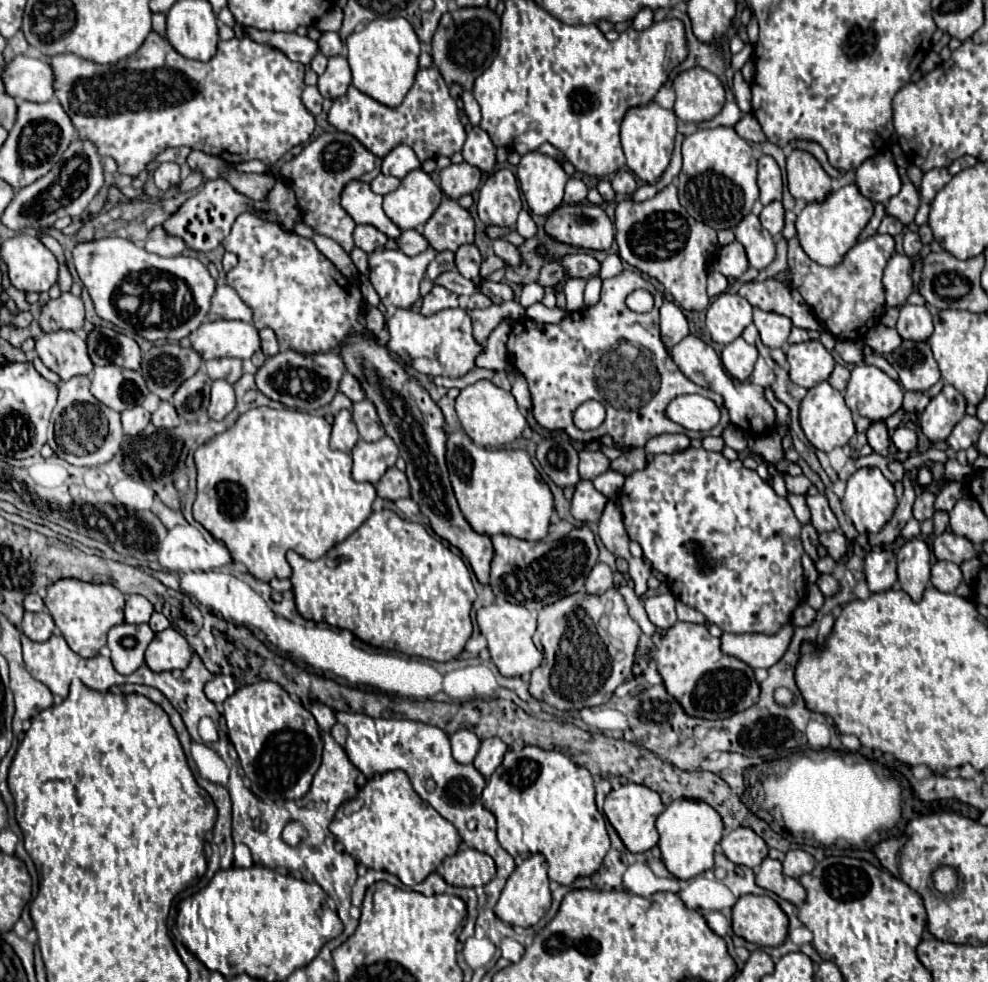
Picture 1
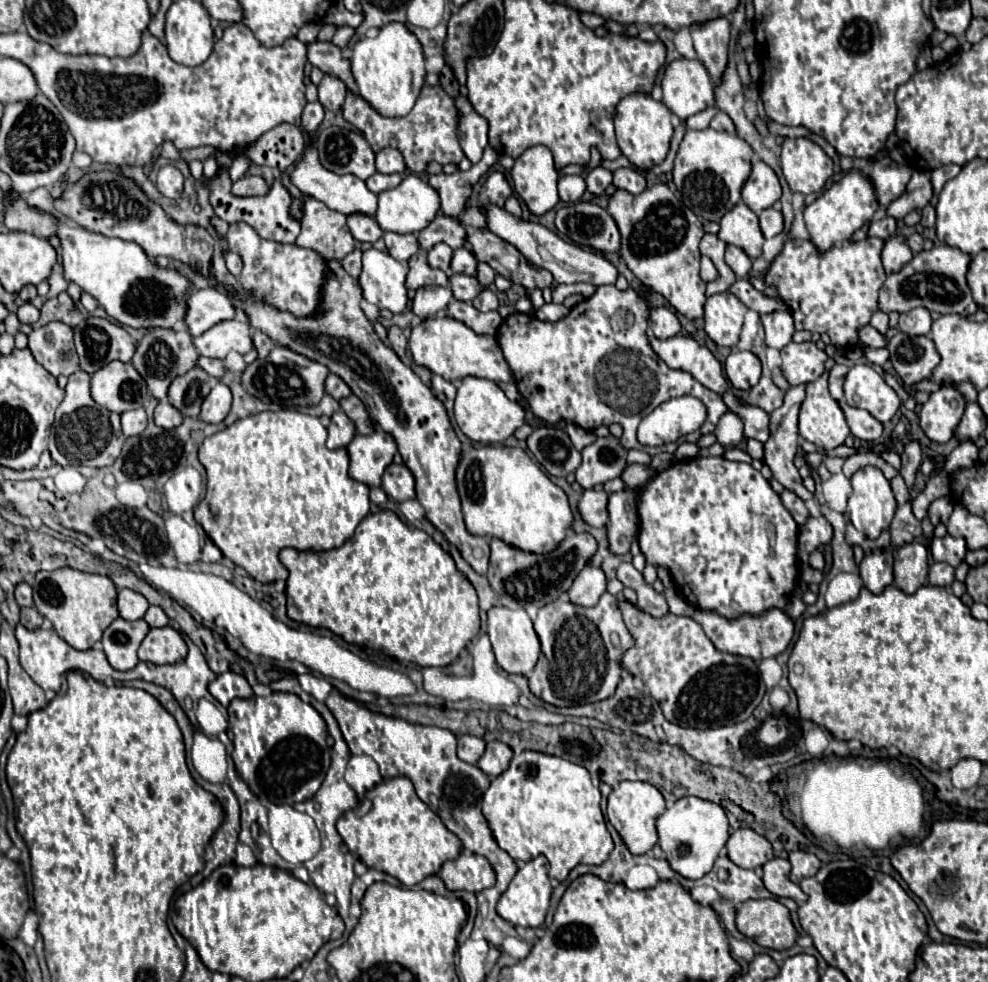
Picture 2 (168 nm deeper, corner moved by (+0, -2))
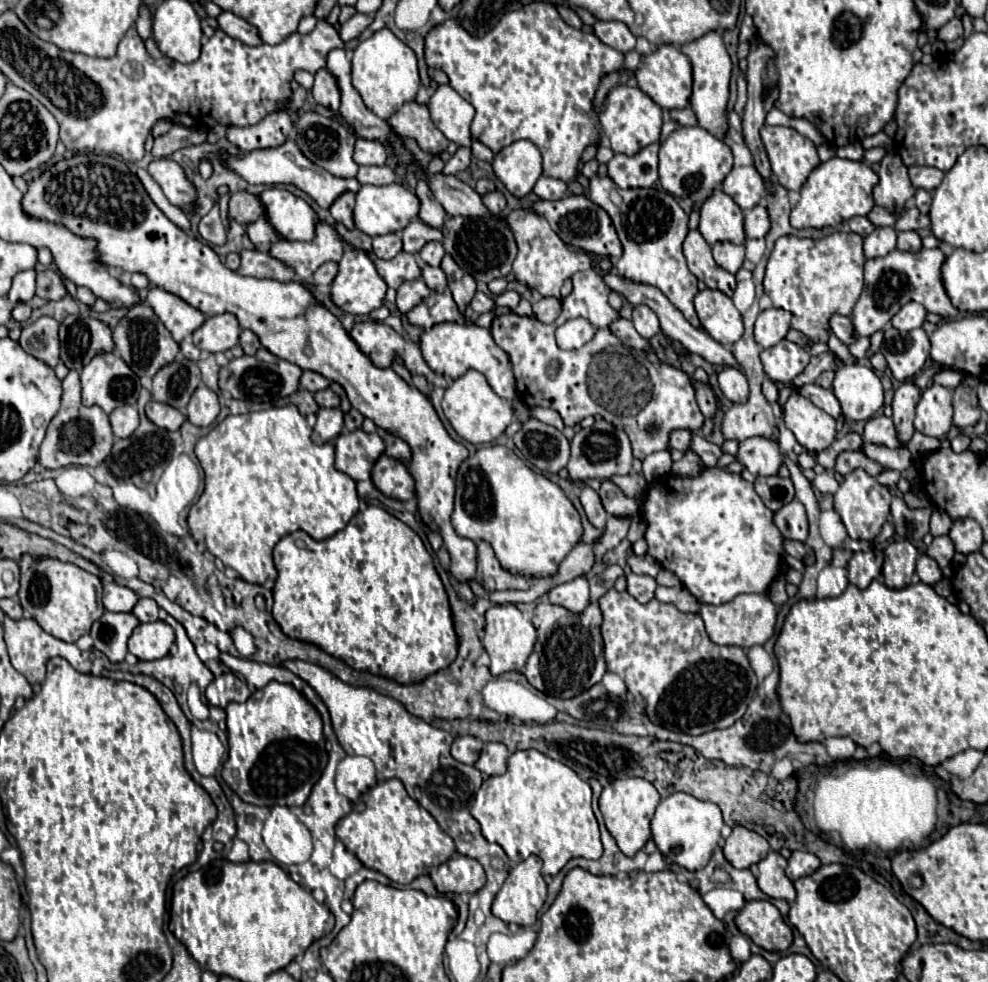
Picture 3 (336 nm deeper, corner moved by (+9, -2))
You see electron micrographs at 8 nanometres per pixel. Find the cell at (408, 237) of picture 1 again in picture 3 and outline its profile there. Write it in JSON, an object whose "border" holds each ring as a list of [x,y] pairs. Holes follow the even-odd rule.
{"border":[[[384,234],[384,236],[374,236],[374,254],[382,260],[394,258],[402,250],[402,238],[400,234]]]}

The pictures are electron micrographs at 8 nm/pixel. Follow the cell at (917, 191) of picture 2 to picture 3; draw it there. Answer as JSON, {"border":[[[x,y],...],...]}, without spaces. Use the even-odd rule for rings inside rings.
{"border":[[[874,206],[872,212],[868,214],[868,220],[872,224],[876,224],[876,226],[894,226],[896,218],[898,218],[898,214],[894,214],[894,212],[890,212],[890,210],[882,208],[882,206]]]}

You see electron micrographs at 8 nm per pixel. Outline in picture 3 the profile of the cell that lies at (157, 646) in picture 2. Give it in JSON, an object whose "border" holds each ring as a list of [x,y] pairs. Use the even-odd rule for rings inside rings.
{"border":[[[156,620],[136,626],[136,632],[132,632],[128,640],[128,650],[138,660],[158,660],[170,652],[172,644],[174,630],[166,622]]]}

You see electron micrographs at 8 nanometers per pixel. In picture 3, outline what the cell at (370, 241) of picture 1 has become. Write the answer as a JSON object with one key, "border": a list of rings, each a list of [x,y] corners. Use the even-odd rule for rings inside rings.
{"border":[[[344,192],[344,196],[340,196],[340,200],[336,200],[330,208],[330,214],[336,222],[342,222],[348,230],[354,230],[354,194],[352,192]]]}

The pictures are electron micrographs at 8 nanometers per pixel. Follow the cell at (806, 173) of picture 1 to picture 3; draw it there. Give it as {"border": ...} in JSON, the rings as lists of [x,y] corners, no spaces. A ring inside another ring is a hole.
{"border":[[[764,126],[760,134],[778,182],[786,190],[800,192],[820,164],[816,146],[794,128]]]}

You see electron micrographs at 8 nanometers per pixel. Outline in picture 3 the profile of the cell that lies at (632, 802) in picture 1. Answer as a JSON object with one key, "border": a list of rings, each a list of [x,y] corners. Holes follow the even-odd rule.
{"border":[[[644,778],[614,780],[602,790],[600,812],[604,816],[604,824],[612,834],[612,838],[616,840],[618,848],[626,856],[634,856],[650,840],[650,818],[654,816],[658,802],[660,802],[658,790]]]}

